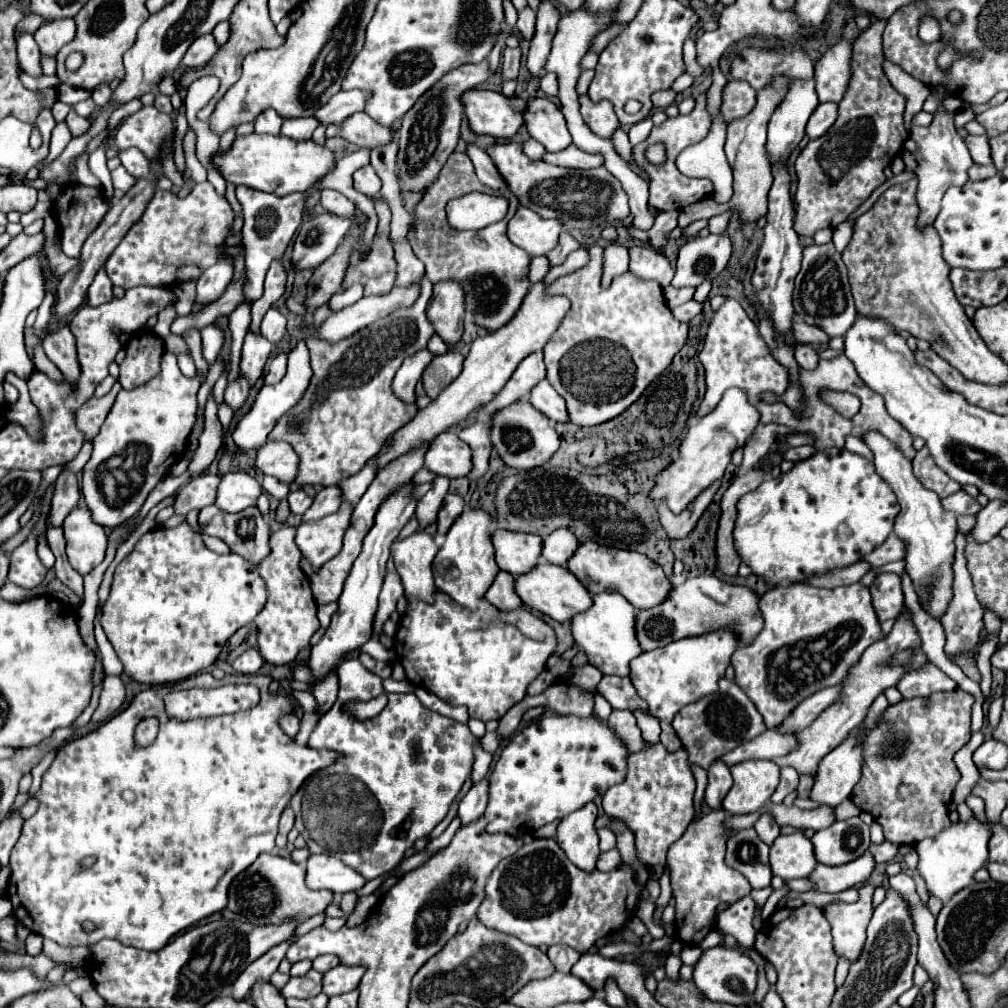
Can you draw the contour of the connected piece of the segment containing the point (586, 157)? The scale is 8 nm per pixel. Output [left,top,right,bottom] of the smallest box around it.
[543,145,601,169]

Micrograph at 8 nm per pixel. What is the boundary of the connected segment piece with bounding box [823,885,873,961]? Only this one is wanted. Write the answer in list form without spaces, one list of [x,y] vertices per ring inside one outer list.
[[[863,885],[859,887],[859,901],[857,903],[835,903],[827,905],[825,917],[831,921],[831,933],[833,933],[833,945],[837,955],[849,957],[849,961],[857,959],[857,953],[861,953],[861,945],[865,943],[865,929],[869,925],[873,907],[873,887]]]

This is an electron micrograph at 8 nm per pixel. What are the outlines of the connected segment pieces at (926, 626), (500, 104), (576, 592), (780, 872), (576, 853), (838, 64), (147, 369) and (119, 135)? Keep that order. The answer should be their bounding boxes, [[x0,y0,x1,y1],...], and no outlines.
[[901,573,983,731],[463,89,527,139],[517,561,593,623],[769,833,817,881],[557,803,599,871],[815,41,853,103],[119,329,165,391],[115,107,175,159]]

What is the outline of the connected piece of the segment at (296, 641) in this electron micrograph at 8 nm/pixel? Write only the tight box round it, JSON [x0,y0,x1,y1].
[255,527,320,665]

